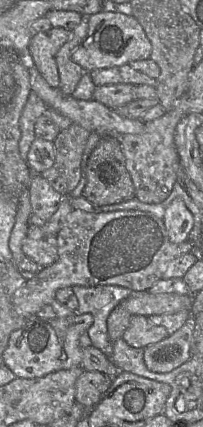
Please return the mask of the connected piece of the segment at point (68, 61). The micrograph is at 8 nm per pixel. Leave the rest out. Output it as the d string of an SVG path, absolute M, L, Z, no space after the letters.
M87 17L72 31L71 38L59 49L56 64L59 72L59 90L65 95L72 95L84 69L72 60L72 53L84 41L88 32Z

